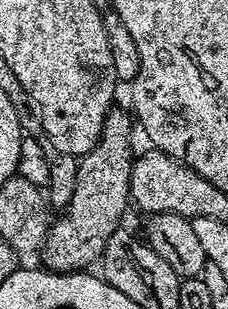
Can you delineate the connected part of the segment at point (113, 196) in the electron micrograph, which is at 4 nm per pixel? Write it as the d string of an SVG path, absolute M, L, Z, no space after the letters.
M120 106L110 108L103 122L99 142L85 156L80 157L77 166L75 194L71 202L52 221L49 233L45 235L43 253L44 267L50 272L84 272L92 269L100 261L107 246L107 238L122 227L125 207L130 207L129 171L133 168L135 151L129 139L135 132L135 120L128 111Z

